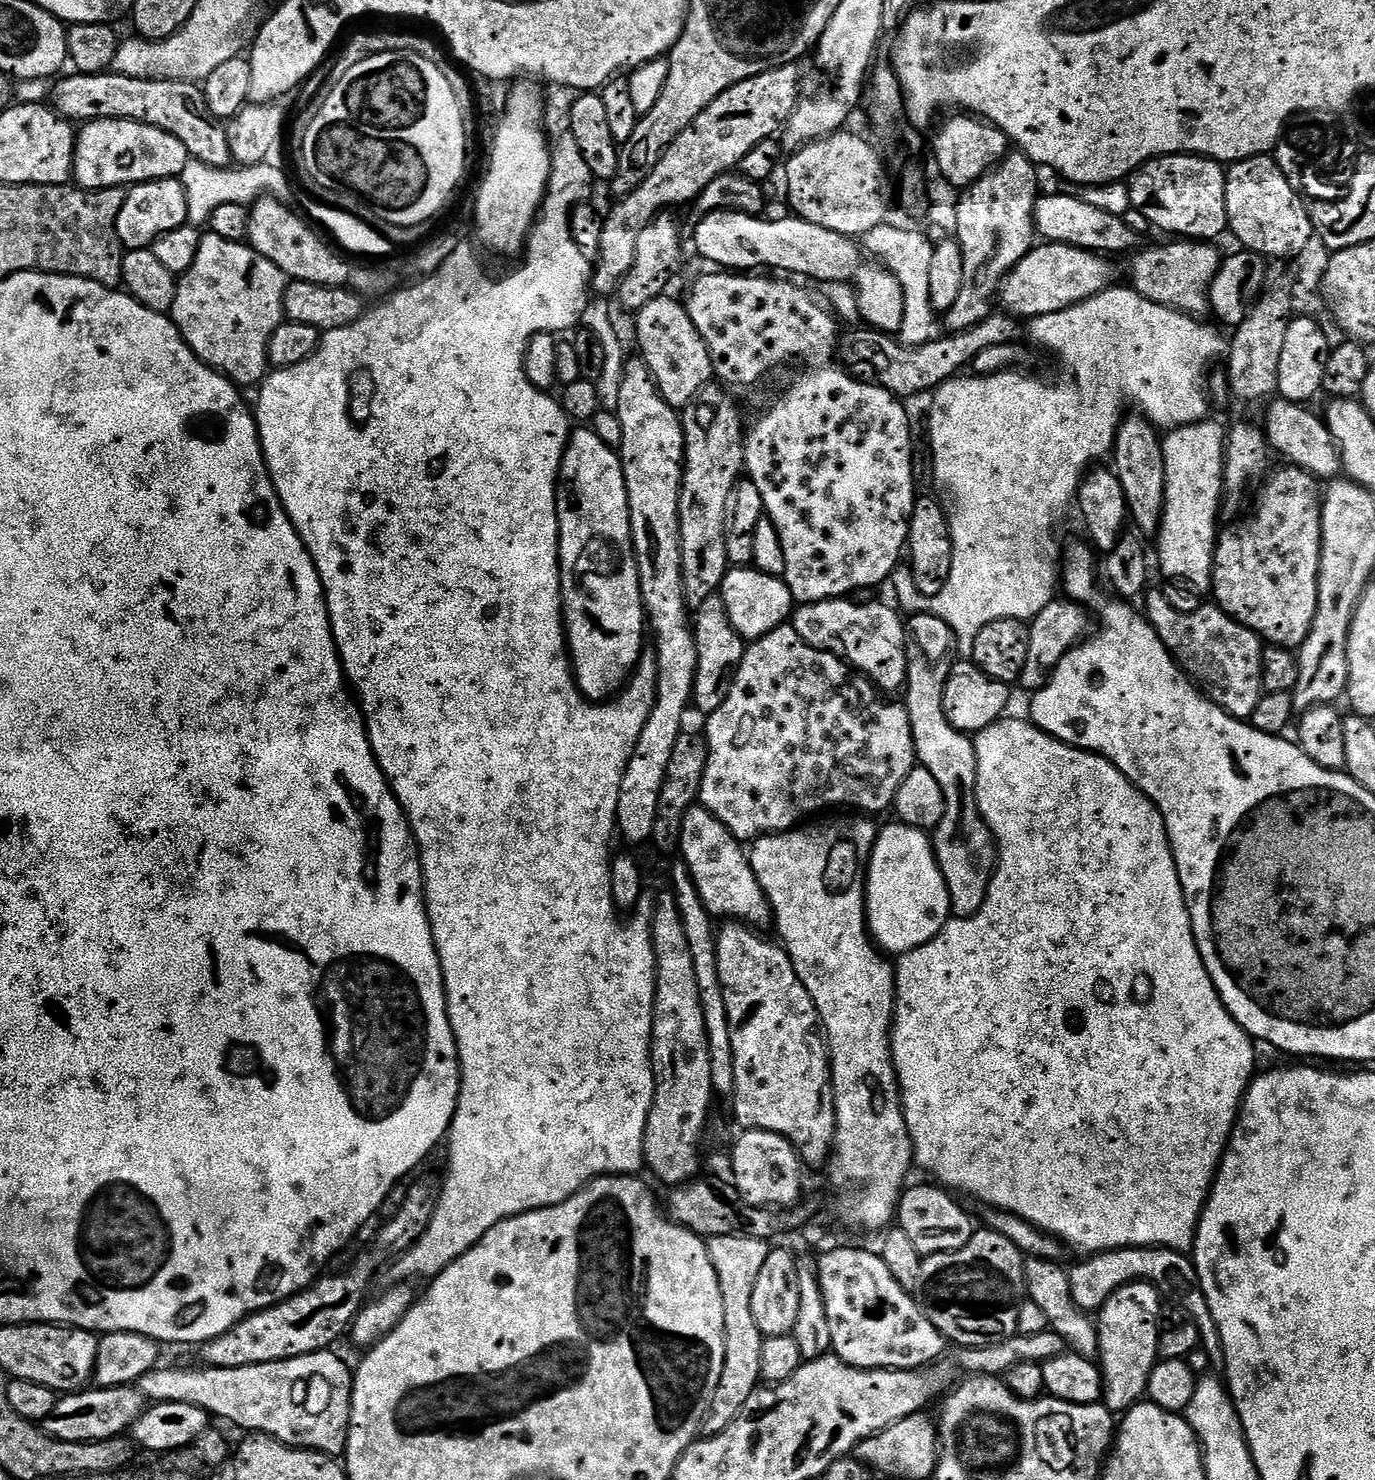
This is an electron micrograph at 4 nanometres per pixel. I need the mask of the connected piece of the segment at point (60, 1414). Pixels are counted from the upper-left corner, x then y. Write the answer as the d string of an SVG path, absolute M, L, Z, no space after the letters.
M93 1387L93 1392L81 1390L59 1397L54 1410L42 1422L44 1433L55 1440L66 1442L90 1442L123 1436L144 1413L146 1401L139 1387L102 1388Z

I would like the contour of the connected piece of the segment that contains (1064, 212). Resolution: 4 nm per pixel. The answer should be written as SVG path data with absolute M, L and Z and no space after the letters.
M1075 194L1064 195L1041 195L1037 199L1034 222L1037 233L1045 241L1069 244L1072 247L1099 254L1110 254L1108 252L1132 254L1141 247L1141 233L1130 230L1130 226L1126 226L1123 216L1107 213L1098 206L1092 206L1084 200L1080 200Z

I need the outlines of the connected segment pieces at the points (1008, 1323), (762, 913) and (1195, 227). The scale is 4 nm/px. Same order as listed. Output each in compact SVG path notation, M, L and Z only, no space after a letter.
M991 1230L973 1231L970 1242L966 1246L962 1246L953 1252L939 1252L933 1256L925 1255L922 1262L922 1278L918 1290L914 1294L914 1299L920 1305L920 1309L926 1314L926 1318L930 1322L934 1322L934 1326L944 1335L945 1341L956 1343L960 1348L981 1348L982 1346L990 1346L997 1344L1003 1340L1008 1340L1017 1335L1016 1327L1018 1326L1018 1314L1020 1313L1021 1304L1025 1303L1026 1293L1024 1291L1024 1262L1025 1255L1018 1246L1014 1246L1014 1242L1010 1242L1010 1238L1002 1238L1002 1234Z
M703 806L689 810L682 826L678 852L689 868L697 892L711 917L725 916L725 921L737 920L756 930L764 930L760 928L773 923L772 905L754 874L745 845L721 820L714 818L710 810Z
M1177 154L1157 156L1156 159L1136 169L1128 184L1130 202L1142 214L1146 214L1153 229L1173 232L1176 238L1191 238L1196 242L1212 242L1215 236L1228 232L1226 214L1226 168L1219 160L1209 160L1206 156Z

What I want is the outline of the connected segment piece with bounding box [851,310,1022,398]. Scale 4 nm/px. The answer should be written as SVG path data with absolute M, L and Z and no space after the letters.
M996 310L965 332L944 334L944 337L930 339L918 348L908 348L886 332L863 330L864 332L856 332L852 336L851 367L865 384L877 384L897 398L916 396L919 392L928 394L957 374L963 373L982 350L1003 344L1016 344L1019 341L1020 325L1021 321L1017 317L1004 310Z

